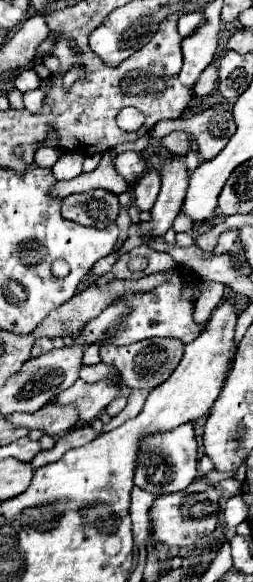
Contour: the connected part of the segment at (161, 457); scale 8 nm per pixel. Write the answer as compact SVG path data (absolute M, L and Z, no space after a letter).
M184 423L172 431L166 431L162 435L150 435L138 451L136 471L134 471L134 483L150 493L176 493L184 491L198 473L198 443L192 423Z

